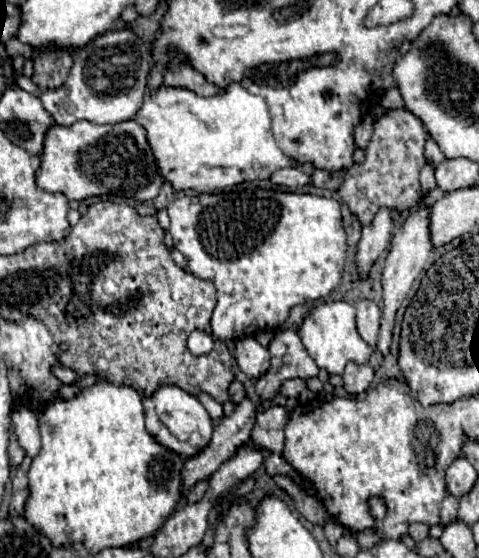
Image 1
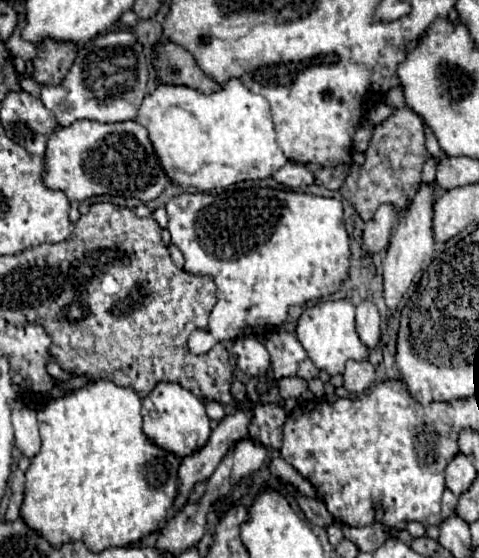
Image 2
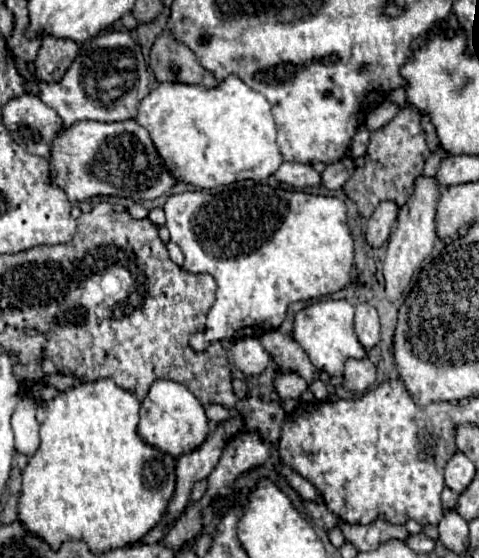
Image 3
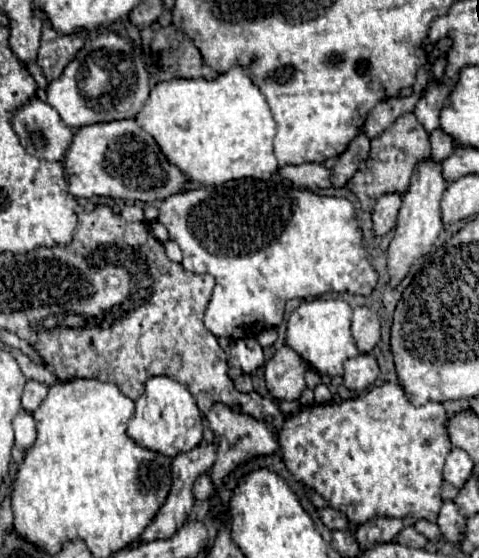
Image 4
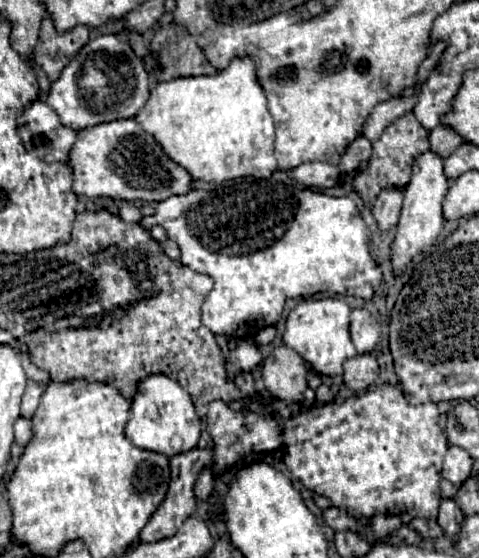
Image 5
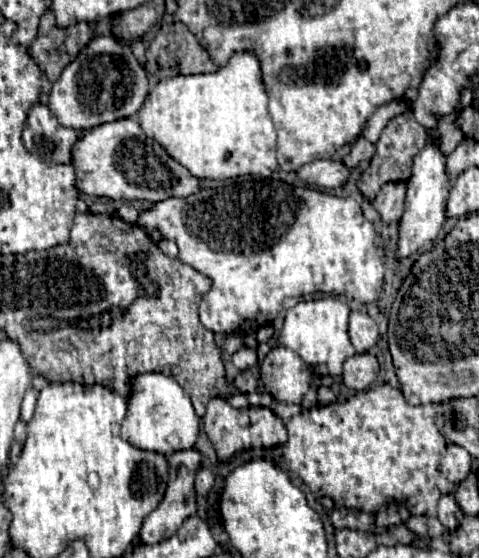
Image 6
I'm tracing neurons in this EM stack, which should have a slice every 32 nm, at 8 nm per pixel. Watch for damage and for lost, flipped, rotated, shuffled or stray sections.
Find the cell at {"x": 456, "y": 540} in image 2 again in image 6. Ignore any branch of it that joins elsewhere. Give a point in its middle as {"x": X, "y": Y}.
{"x": 451, "y": 514}

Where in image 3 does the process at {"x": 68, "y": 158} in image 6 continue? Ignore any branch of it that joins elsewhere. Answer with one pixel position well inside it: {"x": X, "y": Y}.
{"x": 34, "y": 124}

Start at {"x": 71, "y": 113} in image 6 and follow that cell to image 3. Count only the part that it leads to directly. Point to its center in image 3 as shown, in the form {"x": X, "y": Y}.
{"x": 109, "y": 80}

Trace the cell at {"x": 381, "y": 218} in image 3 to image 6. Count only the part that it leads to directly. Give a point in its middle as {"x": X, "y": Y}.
{"x": 391, "y": 203}

